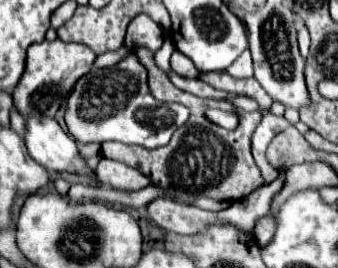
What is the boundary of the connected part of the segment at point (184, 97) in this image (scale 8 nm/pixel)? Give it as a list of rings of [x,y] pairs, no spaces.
[[[137,47],[135,55],[139,57],[139,61],[145,65],[145,69],[148,71],[148,85],[151,87],[152,95],[159,101],[175,101],[175,103],[189,107],[191,123],[185,127],[179,127],[173,133],[171,141],[165,147],[157,147],[157,149],[129,147],[125,143],[115,143],[115,141],[103,143],[101,145],[103,157],[123,161],[127,165],[137,167],[139,171],[143,171],[143,175],[147,175],[151,179],[153,185],[165,187],[171,193],[185,197],[183,201],[187,201],[189,197],[197,197],[197,195],[213,197],[219,201],[239,201],[261,186],[264,181],[251,153],[251,135],[255,131],[255,125],[259,123],[259,113],[257,111],[247,113],[247,111],[239,109],[239,127],[235,129],[235,131],[239,131],[239,141],[237,141],[235,131],[227,131],[227,129],[211,123],[209,119],[205,119],[207,107],[227,109],[227,101],[201,99],[201,97],[193,97],[191,93],[177,89],[171,83],[169,73],[163,71],[161,67],[157,67],[153,51],[147,51],[147,47]]]

